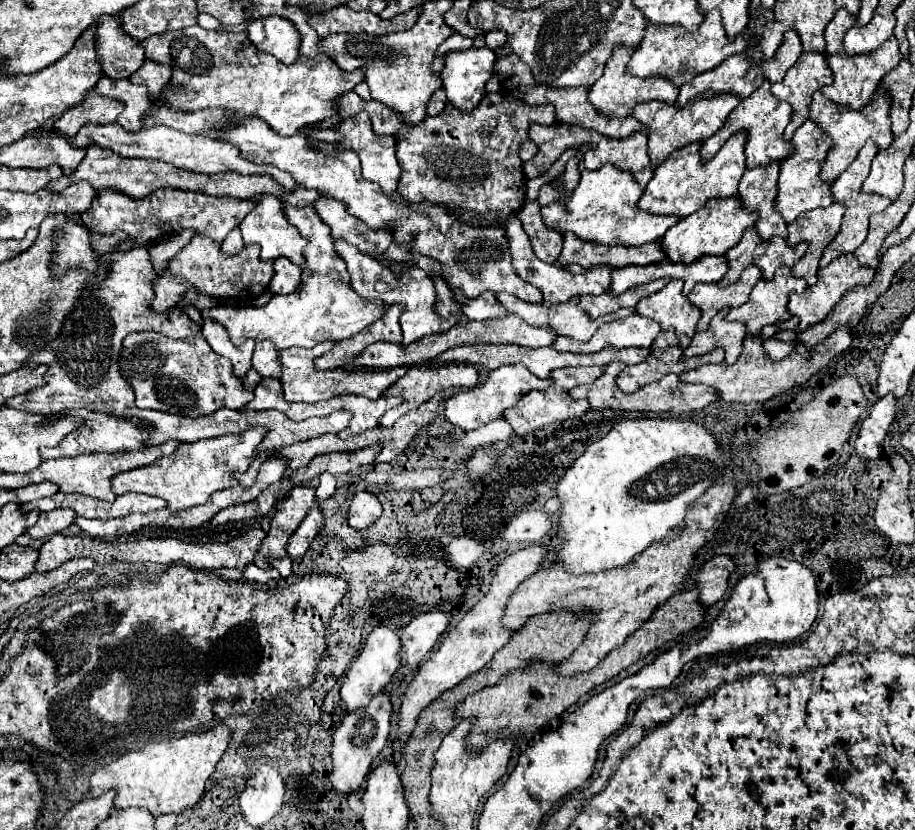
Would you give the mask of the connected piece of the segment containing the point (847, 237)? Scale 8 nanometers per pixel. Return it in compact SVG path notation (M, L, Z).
M872 140L866 142L866 146L860 150L858 158L852 162L852 166L848 166L848 170L844 170L844 174L840 174L840 178L836 178L836 182L832 184L832 200L834 202L842 202L846 212L844 212L844 218L842 218L842 226L838 230L838 234L834 236L834 240L824 248L822 252L822 260L820 260L820 268L826 268L834 258L840 258L842 254L852 254L866 238L866 232L868 232L868 218L872 212L882 212L890 200L888 198L880 198L878 194L864 194L860 192L860 186L862 182L866 180L868 176L868 170L870 170L870 164L872 164L872 158L876 156L876 144Z

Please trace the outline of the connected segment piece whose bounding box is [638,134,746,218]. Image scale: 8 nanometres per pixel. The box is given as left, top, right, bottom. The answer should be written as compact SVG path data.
M734 134L712 158L712 162L706 162L700 166L700 156L698 156L700 144L694 142L692 146L686 146L684 150L676 150L664 166L658 166L654 170L654 178L648 182L642 198L638 200L638 210L650 212L650 214L660 214L660 216L688 216L696 210L700 210L710 198L732 198L736 196L738 182L746 170L744 166L744 134Z

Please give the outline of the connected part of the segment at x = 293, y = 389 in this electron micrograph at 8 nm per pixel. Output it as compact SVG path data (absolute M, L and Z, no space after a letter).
M322 342L320 346L314 346L310 350L300 347L290 347L280 350L280 364L282 364L282 374L280 374L280 384L284 392L286 402L320 402L320 400L330 400L334 396L344 396L344 394L354 394L354 396L364 396L364 398L380 398L380 394L394 384L396 378L404 376L408 368L392 368L392 370L316 370L314 368L314 358L320 354L326 354L326 350L332 350L332 342Z

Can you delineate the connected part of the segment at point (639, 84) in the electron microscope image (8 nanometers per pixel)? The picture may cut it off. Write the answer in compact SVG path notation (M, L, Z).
M618 46L612 60L608 60L602 78L588 88L590 104L600 114L604 114L608 118L624 118L624 116L628 116L628 110L632 110L632 106L652 102L652 100L660 100L660 102L666 102L666 104L676 102L678 88L672 86L670 82L664 82L664 78L646 78L646 80L642 80L642 78L632 78L630 74L624 74L624 66L628 64L628 58L632 56L632 52L634 50L620 50L620 46Z

